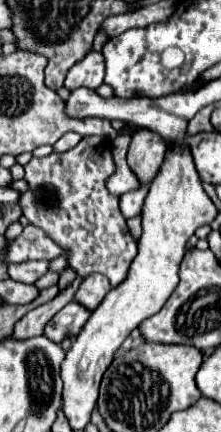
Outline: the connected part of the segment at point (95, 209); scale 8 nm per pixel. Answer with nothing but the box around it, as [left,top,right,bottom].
[19,136,137,288]

